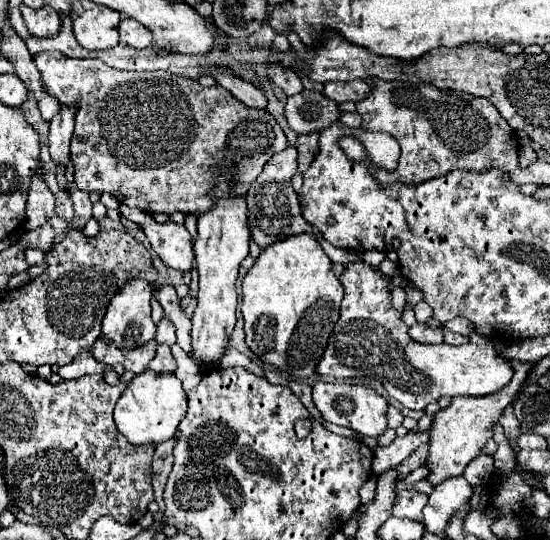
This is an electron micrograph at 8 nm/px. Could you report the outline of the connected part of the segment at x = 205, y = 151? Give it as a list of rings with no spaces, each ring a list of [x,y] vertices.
[[[44,51],[34,55],[34,63],[38,65],[40,71],[40,83],[46,89],[48,95],[54,95],[54,99],[58,99],[61,104],[76,105],[78,103],[78,113],[76,113],[76,129],[72,135],[72,161],[76,167],[76,187],[82,191],[108,191],[112,193],[120,203],[128,205],[128,207],[138,207],[144,213],[204,213],[206,209],[210,209],[212,201],[210,201],[210,187],[212,187],[212,165],[214,163],[232,163],[236,165],[236,189],[244,195],[250,187],[250,183],[258,177],[258,173],[262,171],[262,167],[266,165],[266,161],[280,153],[282,149],[286,149],[286,135],[280,129],[280,125],[276,123],[276,119],[268,113],[268,111],[252,111],[250,107],[242,105],[238,99],[234,99],[224,87],[216,85],[216,87],[202,87],[198,81],[192,79],[182,79],[176,75],[170,75],[166,71],[144,71],[144,73],[134,73],[134,71],[118,71],[112,69],[108,65],[104,65],[102,61],[96,59],[70,59],[58,51]]]

